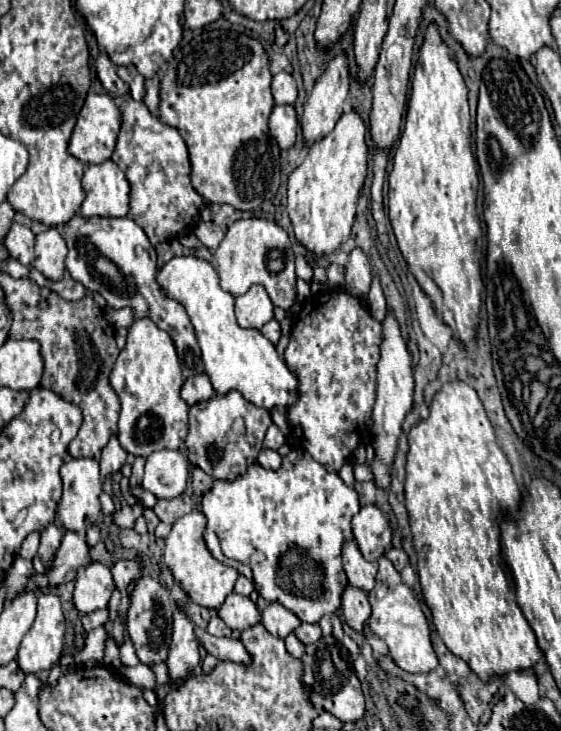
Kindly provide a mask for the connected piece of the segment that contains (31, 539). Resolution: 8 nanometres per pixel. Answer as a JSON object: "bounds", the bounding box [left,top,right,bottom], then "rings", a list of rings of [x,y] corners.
{"bounds":[19,531,40,561],"rings":[[[34,531],[30,533],[22,543],[19,555],[27,560],[32,561],[35,557],[40,543],[40,533]]]}

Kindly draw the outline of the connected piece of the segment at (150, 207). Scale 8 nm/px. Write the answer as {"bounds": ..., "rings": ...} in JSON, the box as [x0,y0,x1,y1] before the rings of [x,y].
{"bounds":[111,101,205,245],"rings":[[[127,101],[121,105],[121,115],[123,123],[111,159],[131,185],[131,209],[127,217],[145,231],[151,245],[191,231],[199,221],[205,201],[191,185],[191,161],[183,137],[175,127],[153,117],[143,101]]]}

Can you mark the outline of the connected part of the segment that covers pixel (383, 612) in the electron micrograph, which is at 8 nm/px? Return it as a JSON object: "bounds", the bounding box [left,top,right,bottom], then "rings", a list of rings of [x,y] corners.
{"bounds":[369,557,439,673],"rings":[[[381,557],[377,571],[377,583],[373,591],[369,591],[369,603],[371,603],[371,617],[369,617],[369,629],[385,641],[389,647],[389,655],[393,661],[409,673],[429,673],[439,663],[431,645],[431,629],[427,623],[427,617],[421,611],[419,601],[415,599],[413,591],[401,581],[399,571],[393,567],[393,563],[387,557]]]}

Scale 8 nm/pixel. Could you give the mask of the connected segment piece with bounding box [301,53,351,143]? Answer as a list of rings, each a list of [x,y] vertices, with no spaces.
[[[345,53],[331,57],[327,67],[325,67],[325,71],[315,81],[315,87],[309,93],[309,99],[305,103],[305,111],[303,111],[303,117],[301,117],[303,137],[305,137],[307,143],[313,143],[313,141],[317,141],[323,135],[333,131],[335,123],[339,121],[339,117],[343,113],[343,105],[345,105],[345,99],[349,95],[349,83],[351,83],[351,77],[349,77],[349,57]]]

